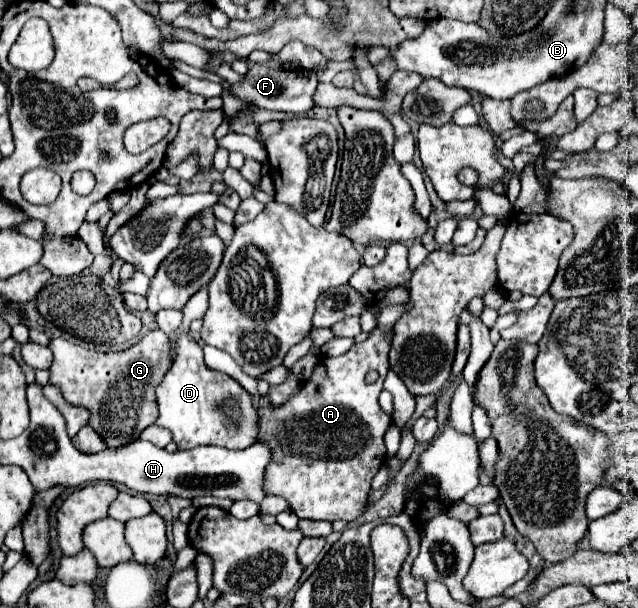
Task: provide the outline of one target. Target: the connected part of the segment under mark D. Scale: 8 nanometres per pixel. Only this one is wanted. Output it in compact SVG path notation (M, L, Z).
M182 334L176 342L176 348L180 356L176 358L176 364L164 374L164 380L156 388L156 400L160 408L160 416L156 424L160 428L168 428L174 436L174 442L178 444L178 450L190 450L202 444L210 446L224 446L230 450L244 450L258 440L258 414L256 406L252 404L252 396L228 374L216 372L206 368L204 358L202 358L202 348L194 342L190 334Z

